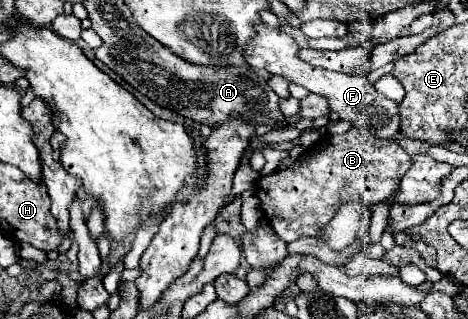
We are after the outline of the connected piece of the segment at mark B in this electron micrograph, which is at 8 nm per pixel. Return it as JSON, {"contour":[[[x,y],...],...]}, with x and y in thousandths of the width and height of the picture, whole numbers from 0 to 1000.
{"contour":[[[750,401],[737,420],[686,433],[622,527],[553,558],[545,596],[558,658],[592,740],[609,759],[630,759],[643,740],[677,740],[737,633],[767,627],[776,639],[806,639],[831,621],[878,520],[882,502],[857,464],[857,445],[797,439],[788,414]]]}

